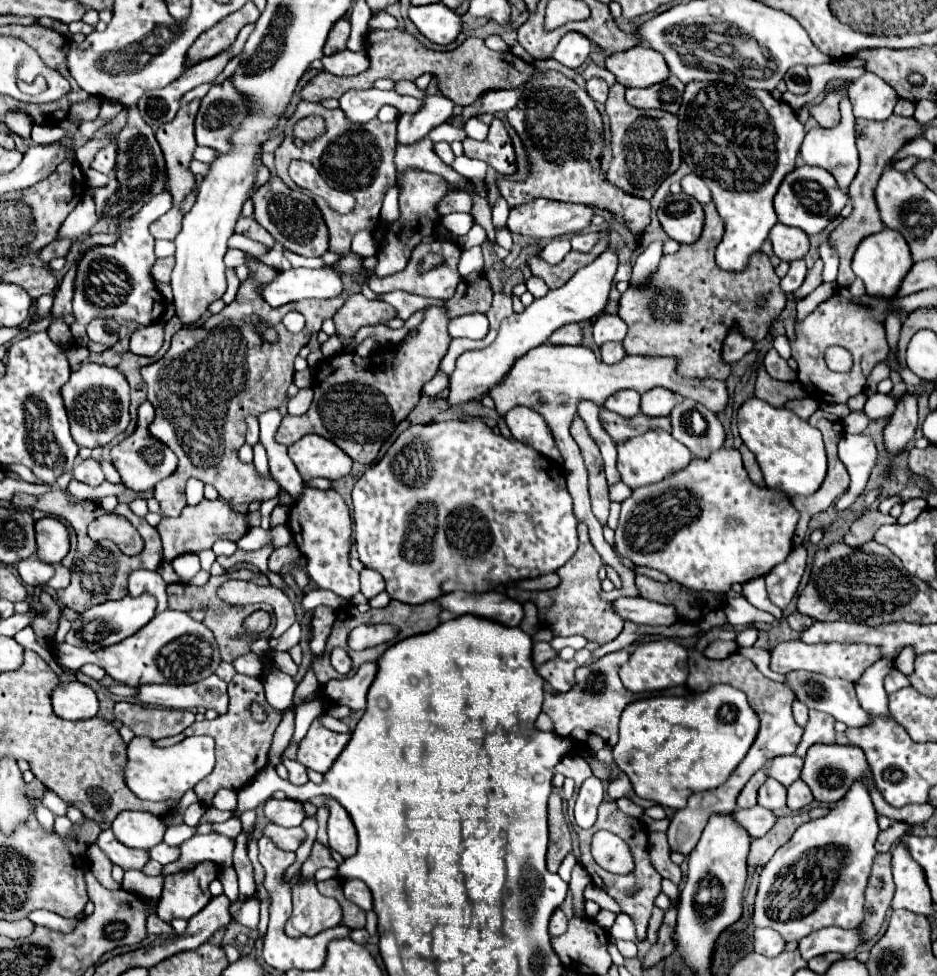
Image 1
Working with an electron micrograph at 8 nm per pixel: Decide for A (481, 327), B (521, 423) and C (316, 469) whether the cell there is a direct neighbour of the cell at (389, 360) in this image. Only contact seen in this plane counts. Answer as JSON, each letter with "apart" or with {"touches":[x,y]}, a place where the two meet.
{"A":{"touches":[447,329]},"B":"apart","C":{"touches":[325,439]}}

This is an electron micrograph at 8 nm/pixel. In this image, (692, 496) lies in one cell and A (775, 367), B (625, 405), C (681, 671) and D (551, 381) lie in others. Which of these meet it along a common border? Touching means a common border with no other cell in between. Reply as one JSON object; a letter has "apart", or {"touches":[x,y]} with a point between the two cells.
{"A":"apart","B":"apart","C":"apart","D":{"touches":[616,552]}}

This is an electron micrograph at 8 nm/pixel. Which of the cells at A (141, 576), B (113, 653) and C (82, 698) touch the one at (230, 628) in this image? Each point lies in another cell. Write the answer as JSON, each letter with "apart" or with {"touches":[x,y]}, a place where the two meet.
{"A":{"touches":[166,597]},"B":{"touches":[214,638]},"C":"apart"}

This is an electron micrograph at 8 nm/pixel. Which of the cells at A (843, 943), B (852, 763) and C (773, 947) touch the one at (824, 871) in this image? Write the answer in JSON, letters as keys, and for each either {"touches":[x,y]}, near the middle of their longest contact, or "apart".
{"A":{"touches":[829,926]},"B":{"touches":[848,789]},"C":{"touches":[775,931]}}

